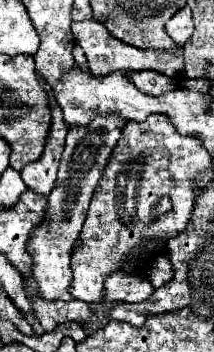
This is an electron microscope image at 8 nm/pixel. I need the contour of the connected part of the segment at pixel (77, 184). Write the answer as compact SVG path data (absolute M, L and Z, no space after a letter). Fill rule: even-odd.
M96 114L88 126L72 126L68 130L64 154L62 154L60 168L58 168L58 180L56 180L54 190L48 196L46 220L34 230L34 236L28 244L30 254L34 258L32 270L34 270L34 278L38 284L38 292L42 292L46 300L70 300L72 298L72 294L68 292L72 284L72 270L70 270L72 246L76 242L76 236L82 230L88 204L94 196L100 174L106 168L106 162L110 160L114 144L118 144L122 136L124 124L126 120L120 114L110 114L110 116Z

